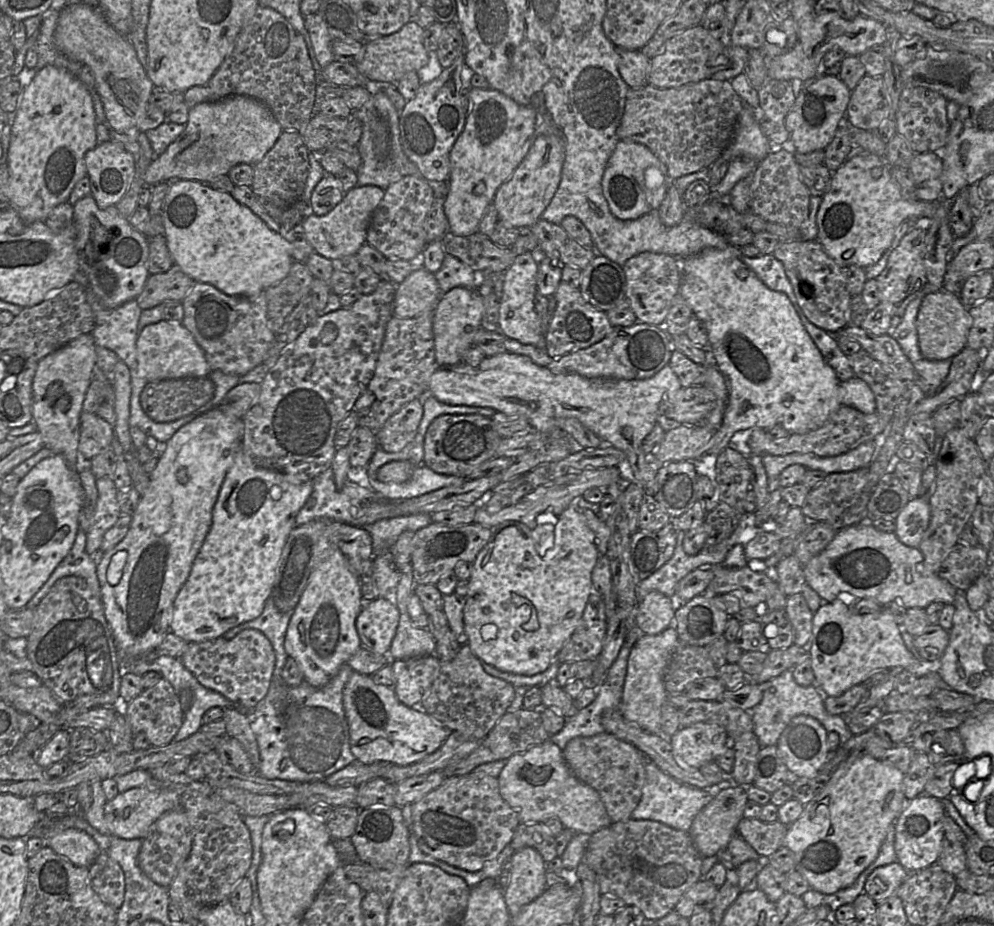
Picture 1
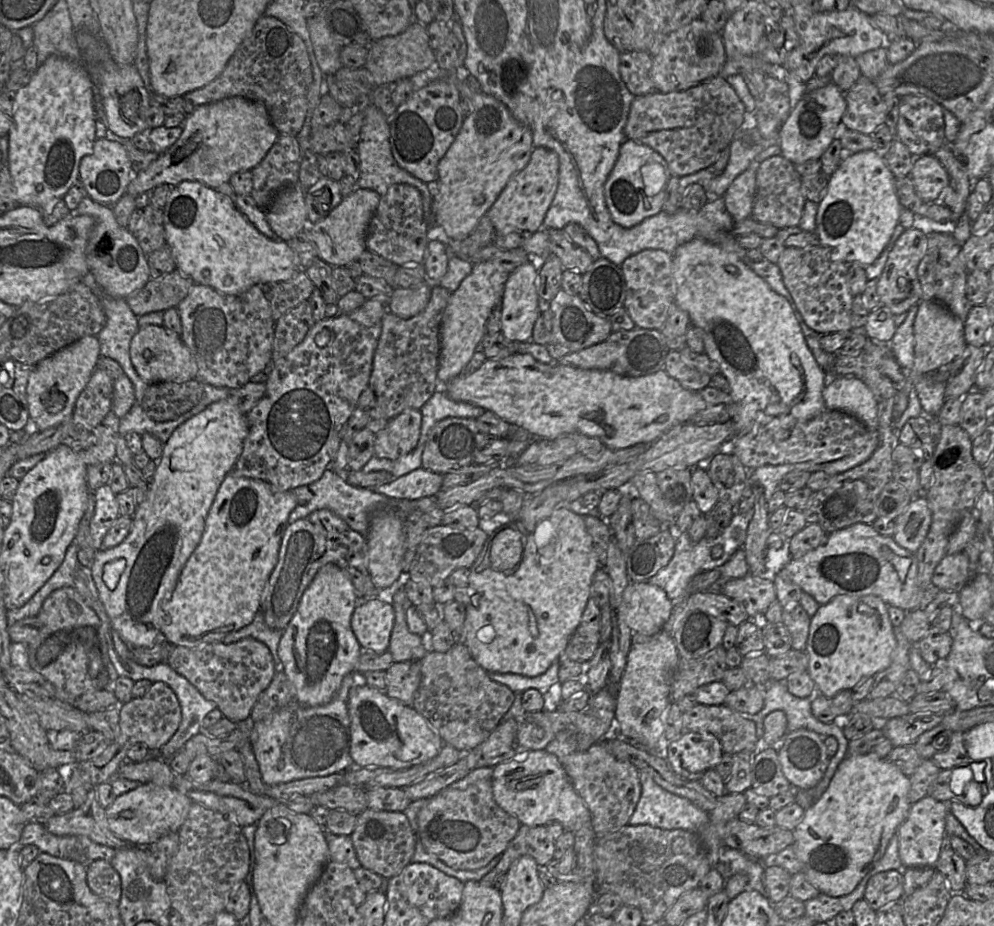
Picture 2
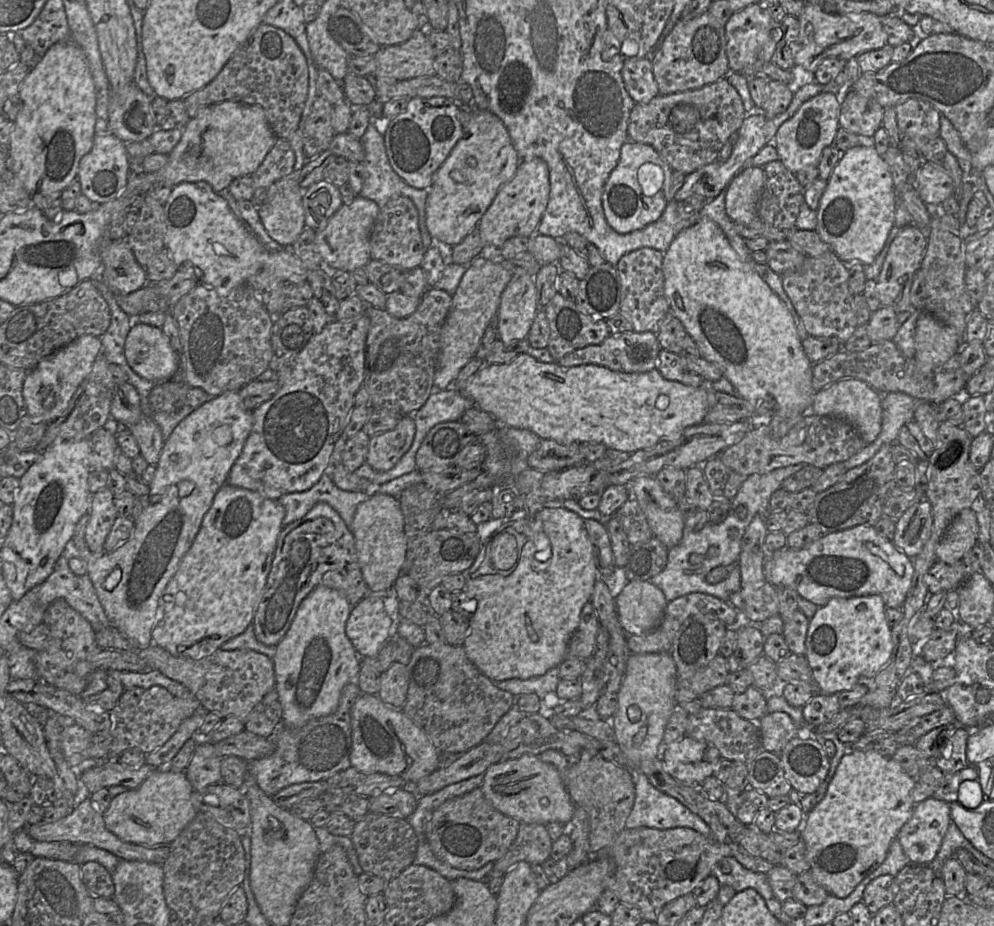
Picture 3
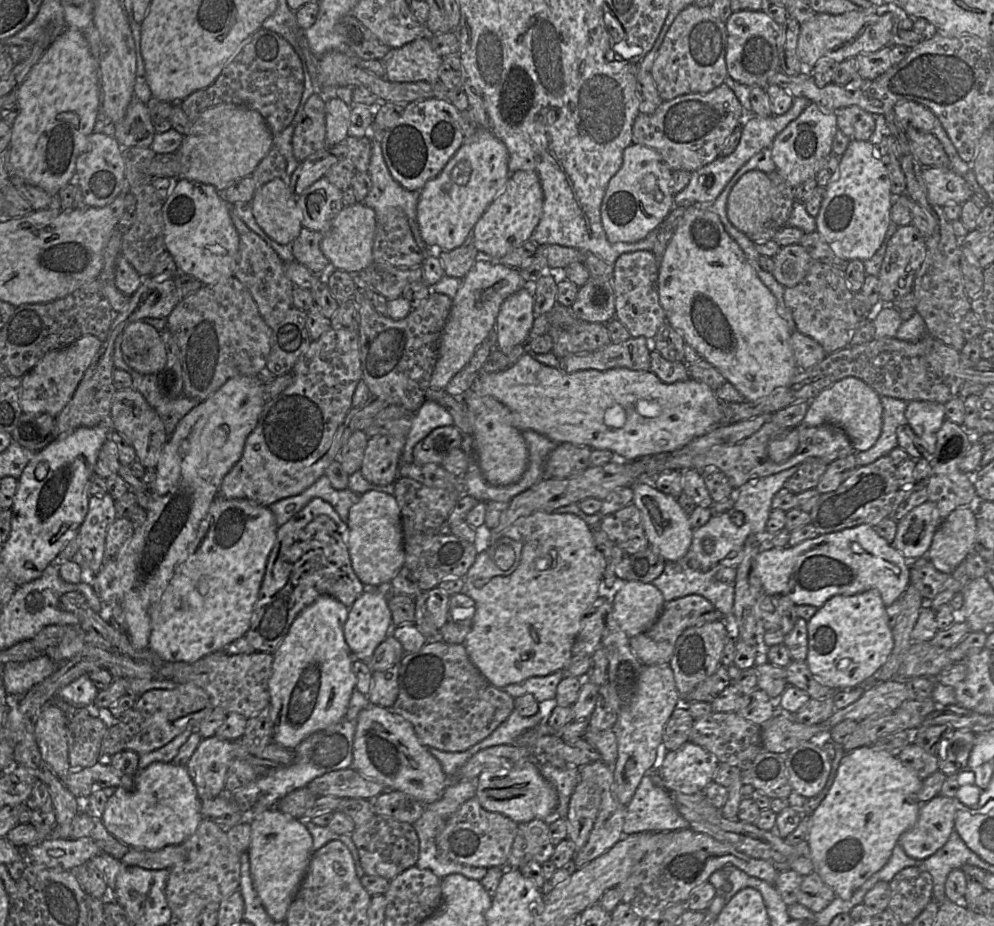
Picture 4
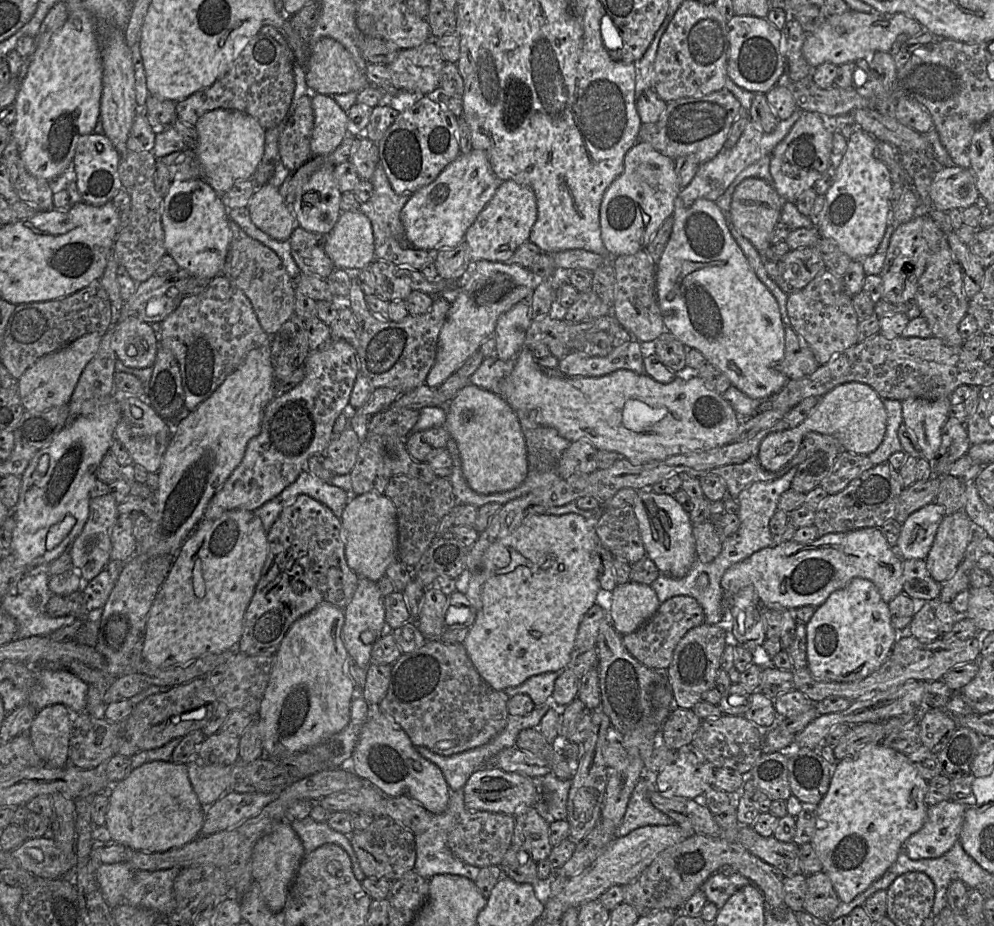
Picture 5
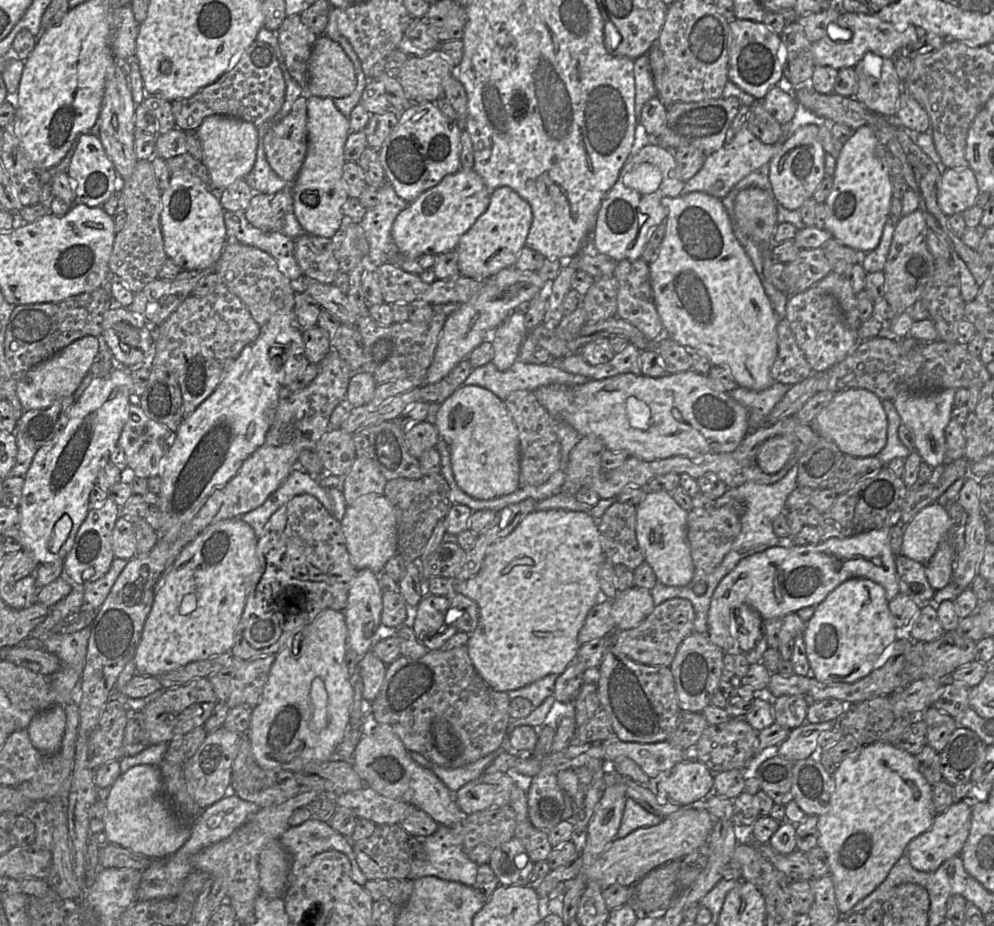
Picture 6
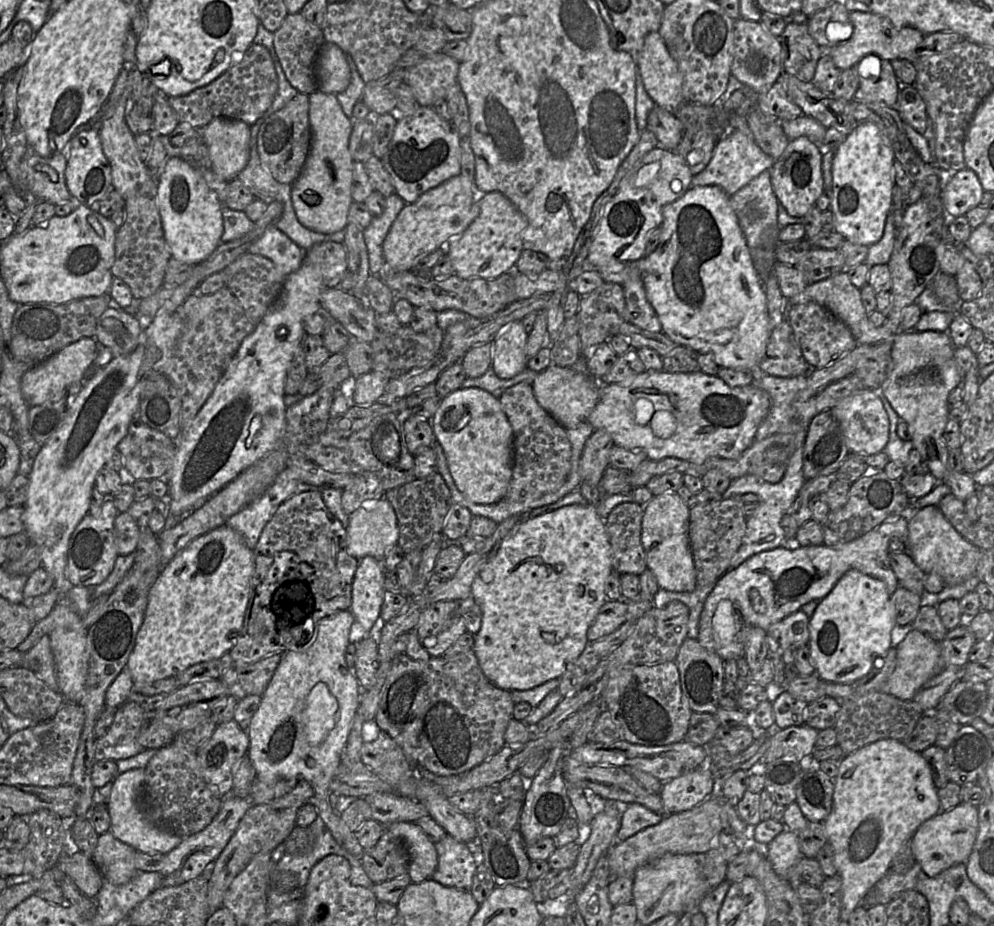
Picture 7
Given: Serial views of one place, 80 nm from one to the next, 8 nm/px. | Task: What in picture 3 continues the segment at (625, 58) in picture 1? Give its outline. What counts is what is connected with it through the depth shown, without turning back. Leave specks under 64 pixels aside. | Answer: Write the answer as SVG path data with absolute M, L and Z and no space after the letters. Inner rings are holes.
M648 57L626 58L622 78L626 91L635 103L648 103L659 94L652 72L652 61Z

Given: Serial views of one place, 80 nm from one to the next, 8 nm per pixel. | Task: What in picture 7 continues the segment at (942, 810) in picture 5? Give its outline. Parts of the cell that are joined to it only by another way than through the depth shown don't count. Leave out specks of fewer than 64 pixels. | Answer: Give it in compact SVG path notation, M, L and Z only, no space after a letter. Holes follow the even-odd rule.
M960 803L948 811L940 811L925 821L912 835L909 846L916 863L928 877L936 877L945 869L966 863L978 832L978 809L967 803Z

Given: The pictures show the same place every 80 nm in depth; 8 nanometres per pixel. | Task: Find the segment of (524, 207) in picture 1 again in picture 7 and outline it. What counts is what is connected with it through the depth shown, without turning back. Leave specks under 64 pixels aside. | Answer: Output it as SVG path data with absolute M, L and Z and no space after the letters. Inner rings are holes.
M501 192L479 194L479 215L466 230L445 247L454 274L462 279L495 279L513 270L522 252L523 234L528 226L526 217Z

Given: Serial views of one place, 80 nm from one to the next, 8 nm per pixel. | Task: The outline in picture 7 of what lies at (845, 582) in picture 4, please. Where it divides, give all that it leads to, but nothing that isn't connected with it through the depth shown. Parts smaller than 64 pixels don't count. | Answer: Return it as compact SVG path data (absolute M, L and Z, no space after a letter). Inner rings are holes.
M899 516L888 517L885 522L865 535L842 545L828 547L822 544L794 550L778 547L755 554L736 568L727 570L716 581L704 603L699 619L697 641L723 660L741 658L743 644L739 640L739 631L733 641L726 645L720 645L714 639L712 619L719 602L730 600L745 624L767 631L771 625L800 610L808 602L823 599L850 569L859 570L883 581L892 596L899 587L899 582L889 561L889 541L892 537L896 537L897 533L891 529L891 522L896 522L899 518Z

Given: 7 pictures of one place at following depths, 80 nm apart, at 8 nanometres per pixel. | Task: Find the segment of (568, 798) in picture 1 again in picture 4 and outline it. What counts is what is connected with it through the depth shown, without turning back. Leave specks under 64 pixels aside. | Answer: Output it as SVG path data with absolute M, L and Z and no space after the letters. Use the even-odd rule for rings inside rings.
M524 762L514 768L498 768L483 771L477 777L475 796L481 806L491 812L498 812L517 824L534 819L550 820L555 816L558 795L555 787L540 773L534 762Z

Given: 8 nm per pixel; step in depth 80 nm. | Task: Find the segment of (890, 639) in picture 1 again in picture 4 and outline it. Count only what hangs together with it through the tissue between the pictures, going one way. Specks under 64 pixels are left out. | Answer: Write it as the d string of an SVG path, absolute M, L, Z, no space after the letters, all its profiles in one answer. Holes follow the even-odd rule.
M878 590L831 597L807 622L807 632L809 670L823 685L834 690L864 684L886 663L894 646L886 606Z

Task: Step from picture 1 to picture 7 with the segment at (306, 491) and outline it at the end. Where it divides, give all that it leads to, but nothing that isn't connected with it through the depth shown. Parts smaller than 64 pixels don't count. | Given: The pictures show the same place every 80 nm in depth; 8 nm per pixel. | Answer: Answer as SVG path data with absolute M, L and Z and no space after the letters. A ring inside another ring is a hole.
M226 525L195 538L164 565L150 589L144 620L126 664L133 683L176 677L192 665L229 653L243 627L253 571L253 550Z

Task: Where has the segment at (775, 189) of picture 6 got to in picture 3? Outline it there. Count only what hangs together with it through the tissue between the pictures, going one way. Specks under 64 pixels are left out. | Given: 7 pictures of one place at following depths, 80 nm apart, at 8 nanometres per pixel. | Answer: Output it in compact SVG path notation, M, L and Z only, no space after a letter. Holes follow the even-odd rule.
M838 88L838 93L820 92L803 103L796 113L784 122L774 138L774 145L779 160L784 166L796 174L809 166L817 166L822 157L823 149L833 144L837 131L840 128L840 106L844 101L845 92L850 88Z

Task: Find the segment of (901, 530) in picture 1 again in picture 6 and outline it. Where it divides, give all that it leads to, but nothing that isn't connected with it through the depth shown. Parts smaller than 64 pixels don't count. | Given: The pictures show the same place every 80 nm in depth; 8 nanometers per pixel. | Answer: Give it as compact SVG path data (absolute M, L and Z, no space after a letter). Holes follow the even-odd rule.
M929 504L904 527L901 554L926 565L953 528L946 506Z

